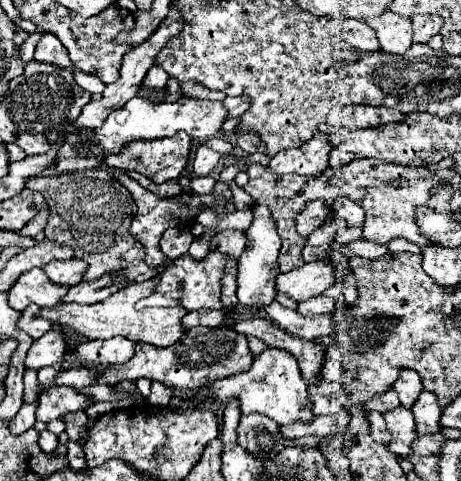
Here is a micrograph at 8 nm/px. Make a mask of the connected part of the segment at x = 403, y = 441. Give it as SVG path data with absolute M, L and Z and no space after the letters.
M399 406L399 408L391 410L391 412L385 412L383 418L385 418L387 428L391 432L389 450L395 452L395 454L399 454L399 456L411 454L411 442L417 438L411 410Z

